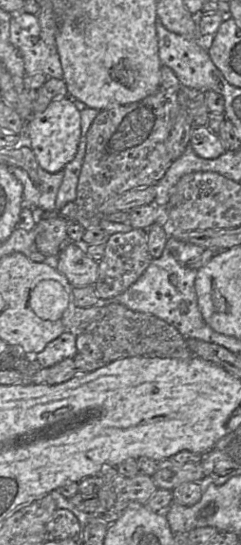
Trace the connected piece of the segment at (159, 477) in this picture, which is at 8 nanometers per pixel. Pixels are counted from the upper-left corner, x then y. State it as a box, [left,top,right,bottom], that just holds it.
[152,458,205,490]

